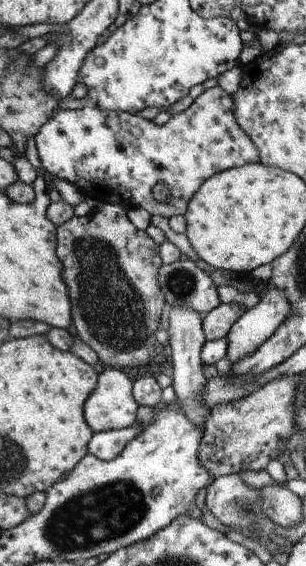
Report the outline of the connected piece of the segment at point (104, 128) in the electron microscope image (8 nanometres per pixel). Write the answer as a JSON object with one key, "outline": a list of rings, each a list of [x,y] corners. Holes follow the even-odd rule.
{"outline":[[[219,86],[203,91],[187,109],[173,114],[162,125],[156,125],[139,114],[103,112],[92,104],[80,110],[58,109],[37,130],[35,147],[42,169],[71,183],[82,194],[114,200],[122,208],[142,207],[150,216],[161,215],[169,219],[186,212],[187,202],[208,177],[232,167],[259,162],[257,147],[238,126],[233,110],[232,97]],[[159,181],[165,183],[171,193],[167,204],[157,203],[151,197],[151,188]]]}

